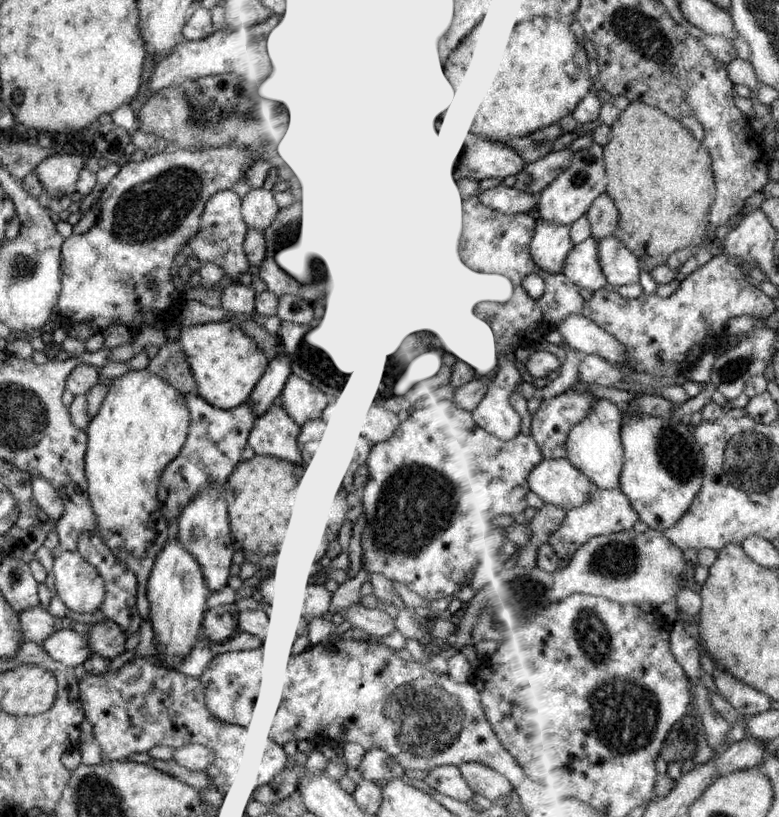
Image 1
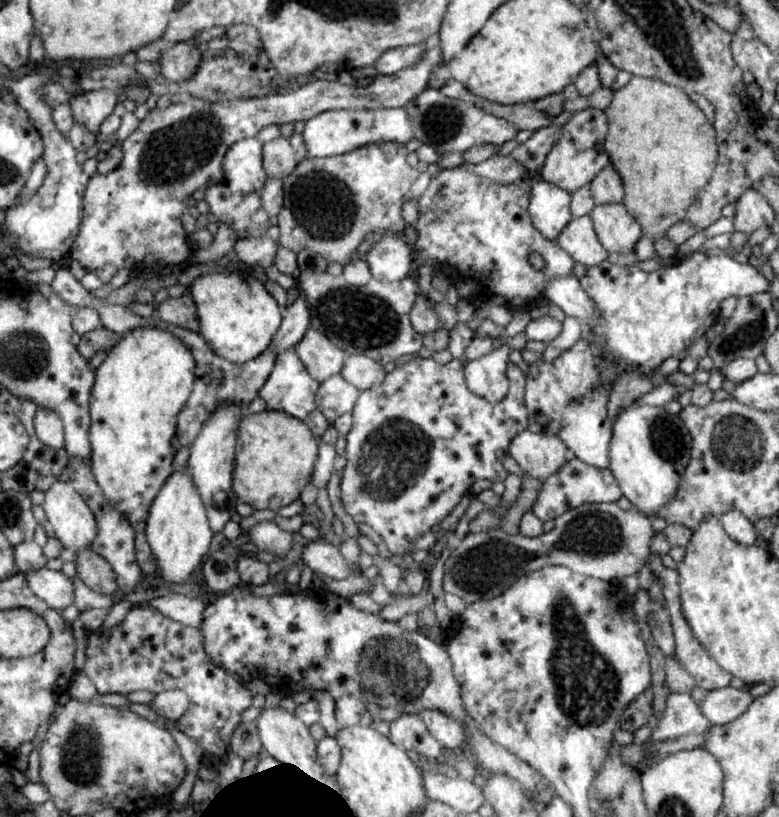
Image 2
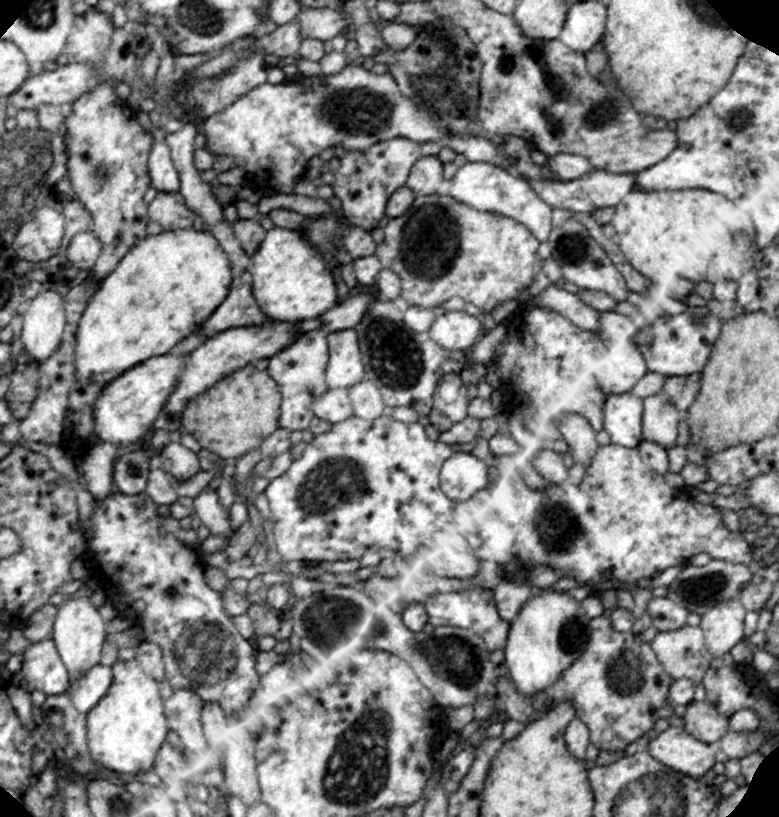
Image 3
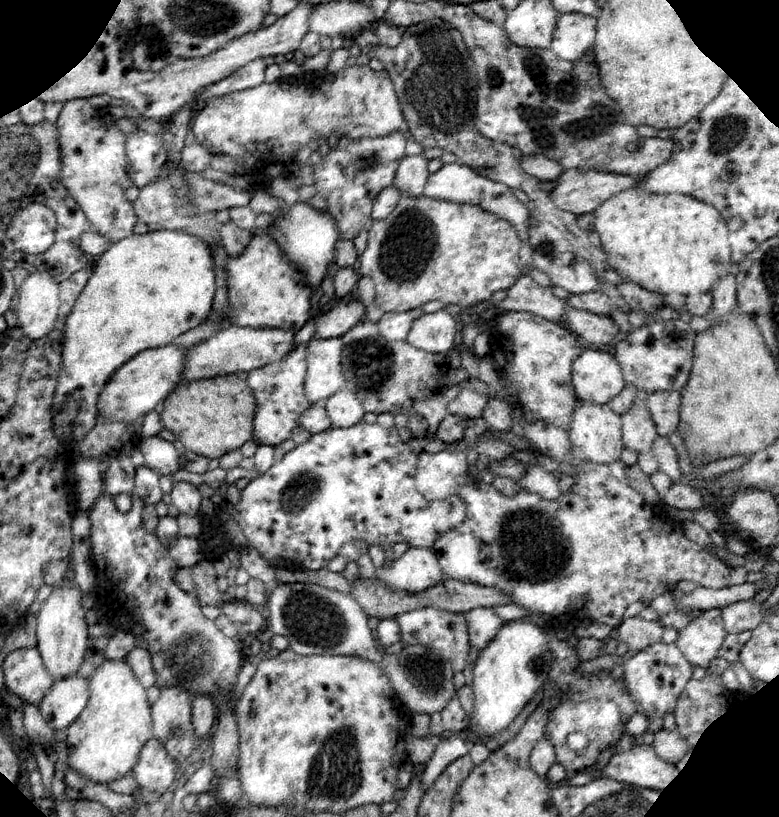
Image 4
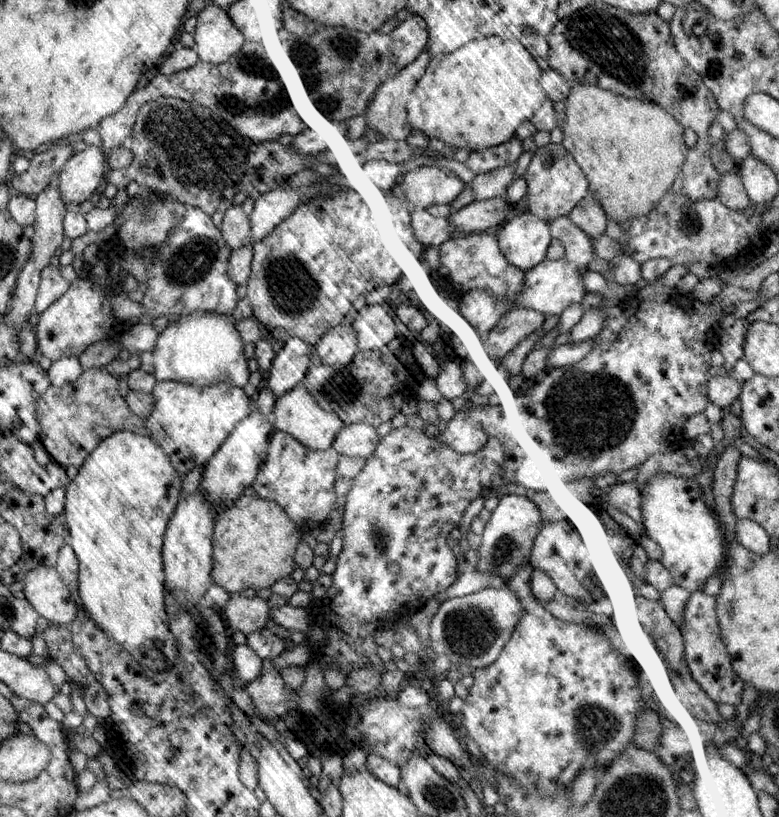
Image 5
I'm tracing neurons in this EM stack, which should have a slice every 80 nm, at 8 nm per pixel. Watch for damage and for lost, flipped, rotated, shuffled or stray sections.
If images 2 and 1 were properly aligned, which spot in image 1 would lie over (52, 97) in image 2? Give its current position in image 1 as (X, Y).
(26, 158)

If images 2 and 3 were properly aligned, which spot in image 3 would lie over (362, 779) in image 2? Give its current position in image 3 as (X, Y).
(115, 722)

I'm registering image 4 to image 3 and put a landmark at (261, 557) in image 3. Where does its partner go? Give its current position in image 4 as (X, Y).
(240, 557)

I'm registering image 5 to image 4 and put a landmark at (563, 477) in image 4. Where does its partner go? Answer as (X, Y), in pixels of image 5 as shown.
(564, 342)

